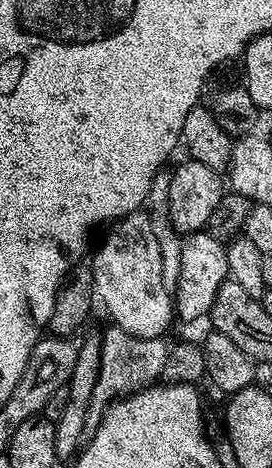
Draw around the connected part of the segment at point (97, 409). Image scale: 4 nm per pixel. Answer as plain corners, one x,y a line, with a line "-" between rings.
109,327
106,333
100,334
100,339
99,379
95,379
95,391
91,395
87,419
83,423
85,439
95,435
101,418
114,401
154,384
161,377
171,352
170,342
165,337
136,337
120,327

